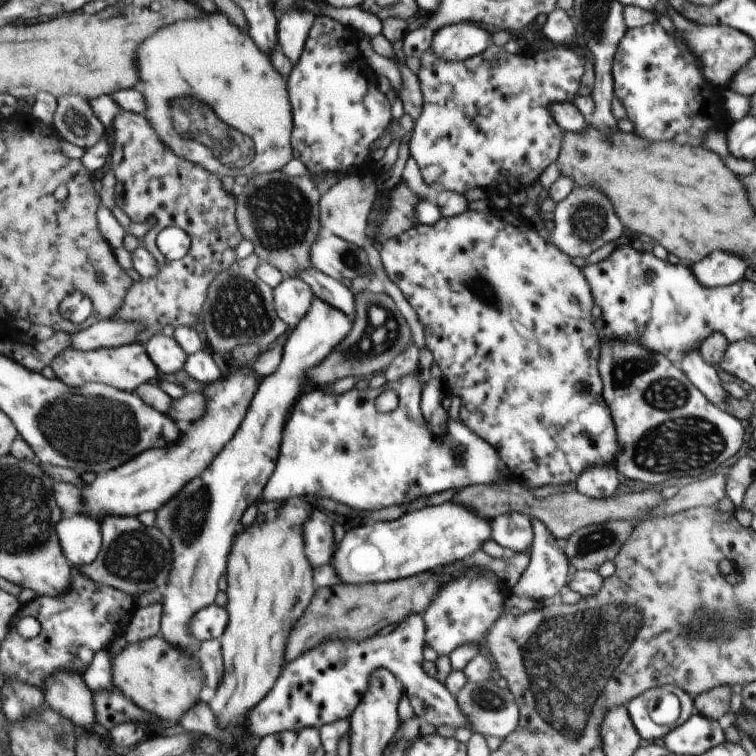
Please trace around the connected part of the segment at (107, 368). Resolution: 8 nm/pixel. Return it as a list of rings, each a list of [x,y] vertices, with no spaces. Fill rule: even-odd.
[[[137,342],[94,351],[80,351],[69,347],[54,358],[51,367],[55,376],[72,387],[80,387],[87,383],[105,383],[135,393],[142,384],[156,382],[161,378],[160,368],[153,362],[146,347]]]

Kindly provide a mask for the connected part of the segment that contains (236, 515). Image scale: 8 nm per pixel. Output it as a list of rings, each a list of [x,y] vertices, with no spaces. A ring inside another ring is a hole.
[[[313,296],[305,316],[285,334],[286,339],[282,345],[280,363],[277,368],[271,374],[261,378],[259,388],[257,388],[257,396],[252,398],[253,408],[249,408],[249,416],[245,416],[245,424],[241,424],[241,432],[237,432],[237,436],[233,436],[233,444],[229,444],[229,448],[225,448],[225,452],[221,452],[221,456],[217,456],[217,460],[213,460],[213,464],[209,464],[209,470],[203,476],[199,476],[197,480],[187,484],[181,494],[177,494],[175,499],[170,500],[157,511],[157,526],[170,536],[174,548],[174,565],[168,586],[163,590],[164,613],[161,632],[165,639],[179,649],[183,649],[185,653],[197,654],[203,644],[190,633],[190,623],[196,613],[213,603],[213,598],[219,590],[217,580],[225,572],[225,558],[227,558],[235,528],[239,524],[239,518],[241,518],[243,510],[253,500],[257,500],[269,474],[275,468],[281,430],[283,430],[287,412],[291,410],[293,402],[299,399],[308,372],[316,367],[333,350],[333,347],[336,347],[348,335],[351,328],[352,319],[345,316],[343,311]]]

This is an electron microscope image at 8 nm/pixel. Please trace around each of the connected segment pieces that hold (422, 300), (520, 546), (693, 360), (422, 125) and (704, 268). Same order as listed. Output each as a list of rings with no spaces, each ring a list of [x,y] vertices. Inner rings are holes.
[[[469,209],[454,217],[441,216],[432,225],[417,224],[399,236],[383,241],[377,248],[387,278],[399,288],[421,323],[425,347],[433,356],[433,364],[439,366],[443,373],[445,391],[460,400],[457,420],[463,422],[481,440],[493,444],[493,448],[501,448],[501,460],[505,460],[510,474],[516,472],[515,479],[521,485],[537,487],[574,482],[583,469],[601,466],[617,458],[619,442],[616,429],[608,405],[601,396],[603,384],[599,373],[599,333],[593,329],[593,317],[589,314],[593,299],[583,273],[579,267],[571,264],[566,253],[561,252],[549,240],[541,239],[531,226],[515,226],[504,222],[497,211],[478,213]]]
[[[510,513],[507,518],[501,516],[493,522],[493,541],[513,553],[523,553],[531,549],[535,534],[532,532],[530,518],[524,513]]]
[[[697,352],[689,353],[679,362],[679,367],[684,371],[684,375],[700,389],[709,401],[714,405],[723,407],[726,404],[728,393],[721,386],[724,377],[716,367],[707,364]]]
[[[489,42],[483,52],[462,61],[438,59],[431,50],[418,58],[420,65],[416,75],[422,107],[412,128],[408,151],[433,195],[453,191],[464,196],[471,188],[513,194],[537,181],[537,176],[557,158],[562,142],[561,128],[552,119],[549,108],[553,103],[574,99],[583,76],[583,57],[561,45],[517,55]]]
[[[713,252],[701,262],[689,265],[696,279],[705,287],[722,287],[743,278],[747,262],[729,252]]]

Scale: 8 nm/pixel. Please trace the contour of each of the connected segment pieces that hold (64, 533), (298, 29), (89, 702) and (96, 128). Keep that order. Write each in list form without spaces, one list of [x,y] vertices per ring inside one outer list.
[[[80,513],[61,519],[57,530],[65,554],[73,564],[87,566],[99,556],[104,540],[101,523],[95,517]]]
[[[293,9],[283,14],[277,21],[277,42],[283,54],[293,64],[297,62],[297,56],[301,54],[303,45],[313,24],[315,14],[305,11],[304,9]]]
[[[72,670],[61,671],[60,674],[53,675],[48,682],[43,684],[44,695],[46,702],[51,705],[57,712],[72,720],[77,726],[91,731],[90,728],[98,723],[96,720],[96,710],[94,707],[94,692],[89,688],[81,673],[73,672]]]
[[[73,94],[58,98],[53,126],[63,139],[86,150],[107,136],[106,126],[94,113],[90,100]]]

